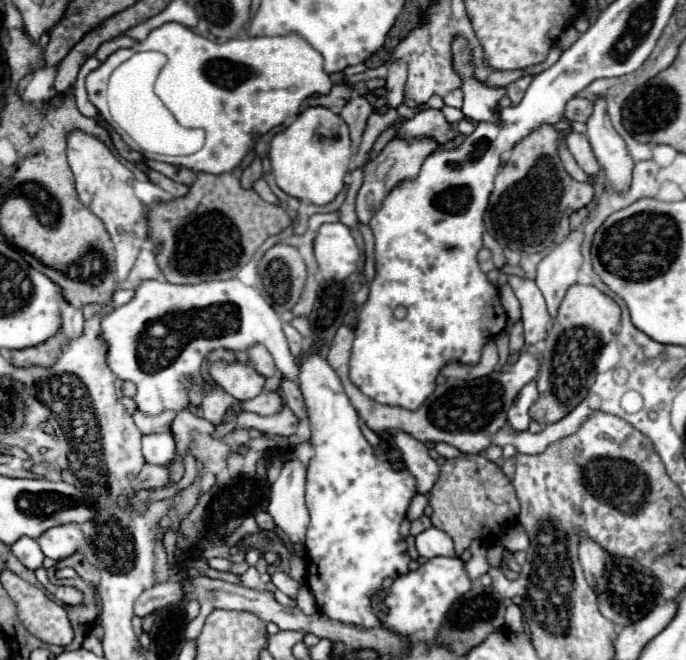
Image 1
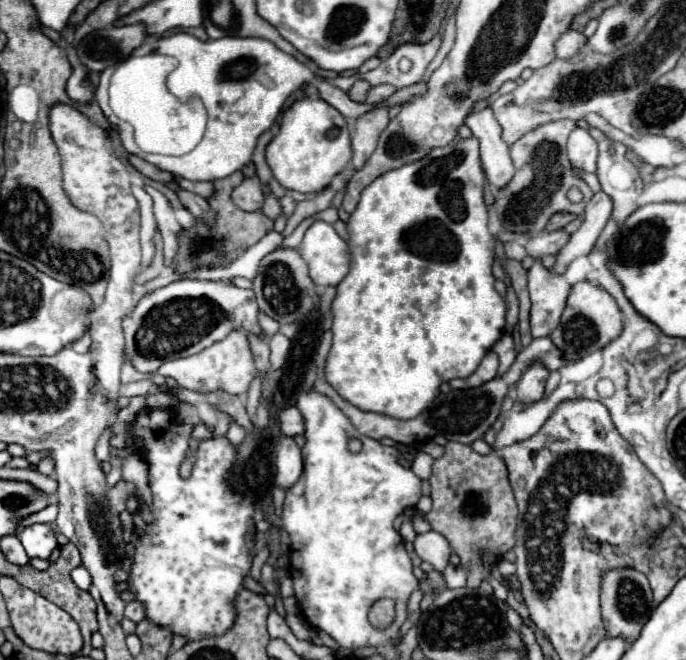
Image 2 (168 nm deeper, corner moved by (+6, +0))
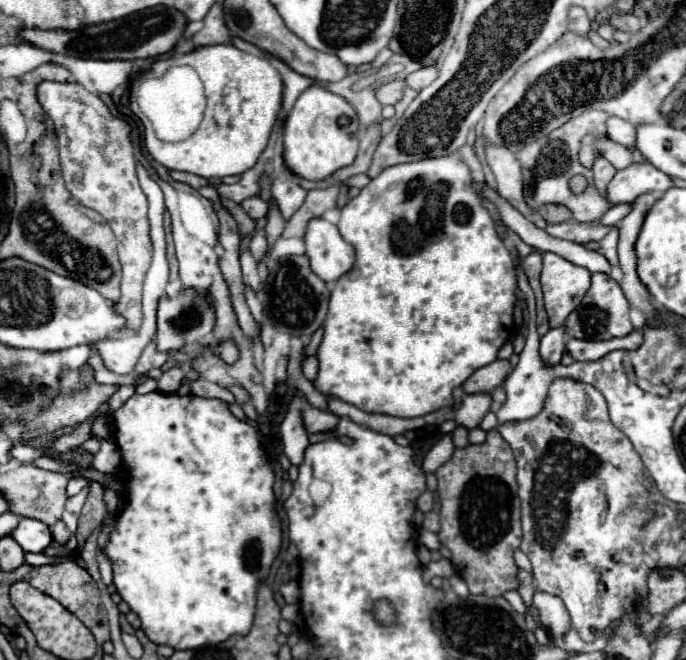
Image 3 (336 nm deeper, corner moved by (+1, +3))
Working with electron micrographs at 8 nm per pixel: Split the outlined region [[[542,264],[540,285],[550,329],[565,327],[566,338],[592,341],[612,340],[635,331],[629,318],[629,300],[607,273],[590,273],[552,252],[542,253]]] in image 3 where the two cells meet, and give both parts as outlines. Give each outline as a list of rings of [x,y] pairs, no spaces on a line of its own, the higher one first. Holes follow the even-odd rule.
[[[552,252],[542,253],[542,264],[540,285],[549,327],[563,327],[590,288],[591,273]]]
[[[591,273],[590,288],[586,291],[582,302],[566,318],[565,337],[580,340],[612,340],[612,338],[624,337],[635,331],[629,318],[629,300],[626,299],[621,285],[609,278],[607,273]]]

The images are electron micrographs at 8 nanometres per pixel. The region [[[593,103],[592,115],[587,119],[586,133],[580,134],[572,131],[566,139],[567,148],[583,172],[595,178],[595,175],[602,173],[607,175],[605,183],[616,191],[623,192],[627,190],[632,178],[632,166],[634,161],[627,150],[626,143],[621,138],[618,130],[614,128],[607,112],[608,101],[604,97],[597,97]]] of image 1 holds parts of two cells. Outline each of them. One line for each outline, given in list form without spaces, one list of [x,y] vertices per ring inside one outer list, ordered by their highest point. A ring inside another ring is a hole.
[[[597,97],[594,102],[584,135],[600,163],[602,175],[604,171],[607,175],[605,183],[610,184],[616,191],[623,192],[630,184],[634,161],[624,139],[612,125],[607,112],[608,101],[604,97]]]
[[[572,131],[567,137],[566,143],[571,155],[575,158],[575,162],[583,172],[592,178],[595,178],[597,171],[600,175],[600,163],[596,160],[593,148],[584,134]]]

